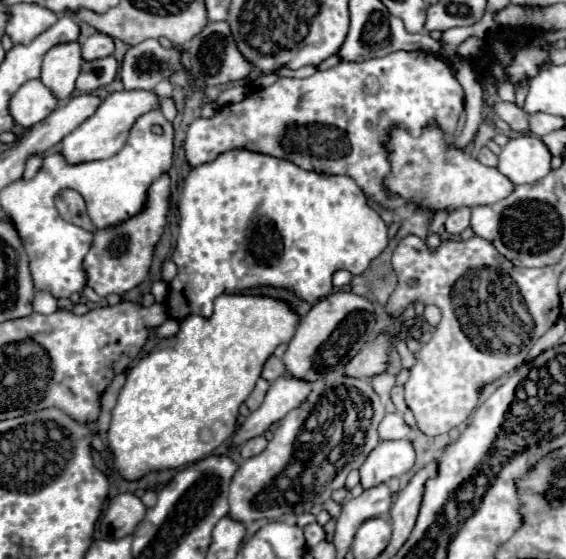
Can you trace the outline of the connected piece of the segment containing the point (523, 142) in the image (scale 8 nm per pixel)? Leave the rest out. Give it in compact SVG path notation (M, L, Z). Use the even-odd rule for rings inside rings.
M538 136L512 138L498 156L498 170L512 184L530 184L550 172L550 152Z

